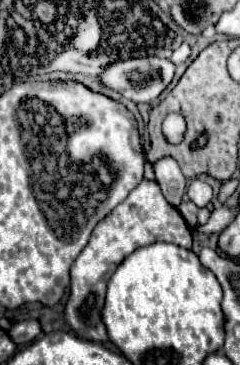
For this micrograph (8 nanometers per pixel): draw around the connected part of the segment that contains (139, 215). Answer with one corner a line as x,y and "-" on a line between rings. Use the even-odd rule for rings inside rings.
143,179
123,203
119,203
99,225
93,229
93,235
87,247
71,265
71,295
65,303
65,323
73,329
73,333
85,341
109,343
107,327
103,325
103,301
105,287
111,273
119,267
119,263
131,255
135,249
151,245
151,243
173,243
183,249
193,249
191,229
185,223
183,215
163,197
159,185
155,181

